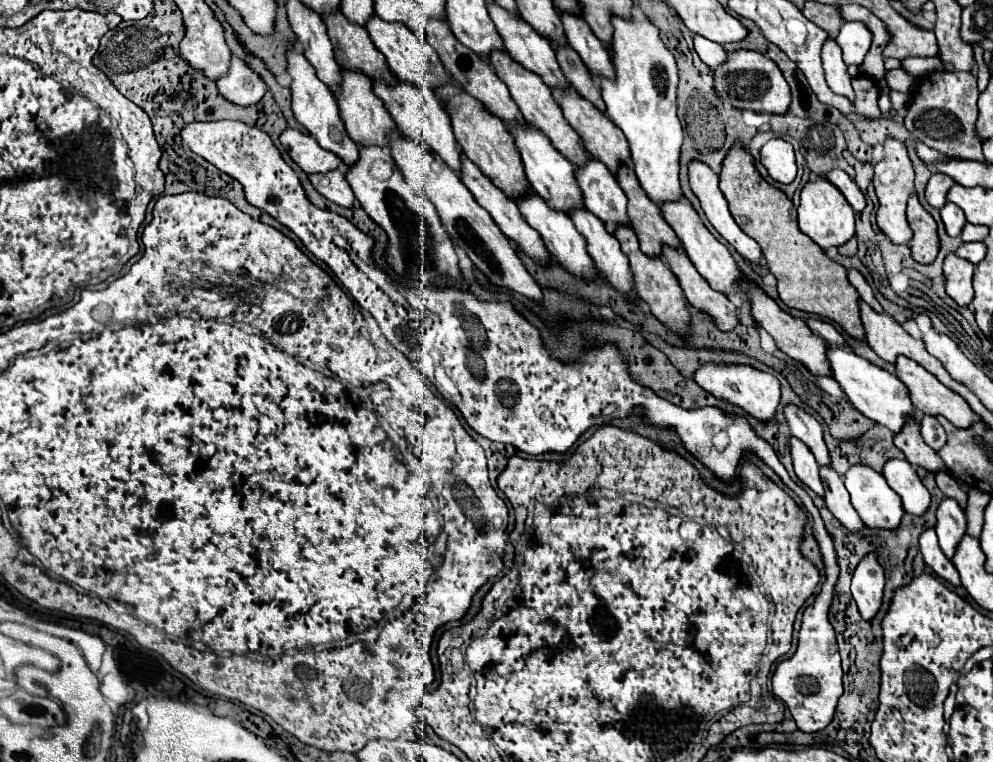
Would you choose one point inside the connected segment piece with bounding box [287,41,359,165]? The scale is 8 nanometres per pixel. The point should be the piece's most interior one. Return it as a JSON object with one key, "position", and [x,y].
{"position":[314,106]}

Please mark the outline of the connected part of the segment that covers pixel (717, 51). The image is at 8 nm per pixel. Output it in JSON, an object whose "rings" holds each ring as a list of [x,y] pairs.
{"rings":[[[695,35],[695,51],[701,57],[701,61],[707,63],[711,69],[719,67],[719,63],[723,63],[723,59],[727,59],[727,51],[723,49],[723,45],[713,43],[699,35]]]}

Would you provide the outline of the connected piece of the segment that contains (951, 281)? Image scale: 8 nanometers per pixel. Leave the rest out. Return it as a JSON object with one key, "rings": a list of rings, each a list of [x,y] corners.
{"rings":[[[949,253],[945,257],[943,275],[947,277],[947,293],[953,297],[959,305],[969,305],[973,301],[973,263],[967,263],[965,259],[959,259],[955,253]]]}

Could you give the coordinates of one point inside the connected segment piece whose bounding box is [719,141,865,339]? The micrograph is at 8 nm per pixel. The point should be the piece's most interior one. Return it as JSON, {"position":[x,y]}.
{"position":[807,279]}

